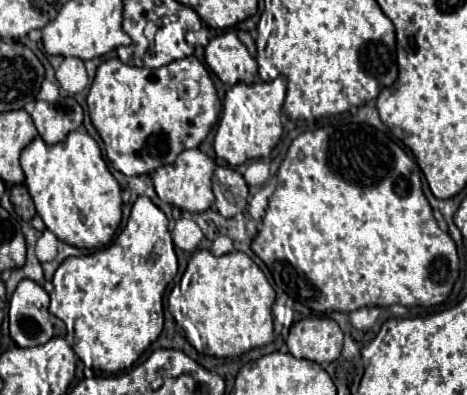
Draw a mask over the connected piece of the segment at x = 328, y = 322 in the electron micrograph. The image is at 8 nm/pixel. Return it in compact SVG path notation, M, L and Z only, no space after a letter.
M314 317L292 323L286 345L294 357L330 363L342 351L342 331L334 319Z

